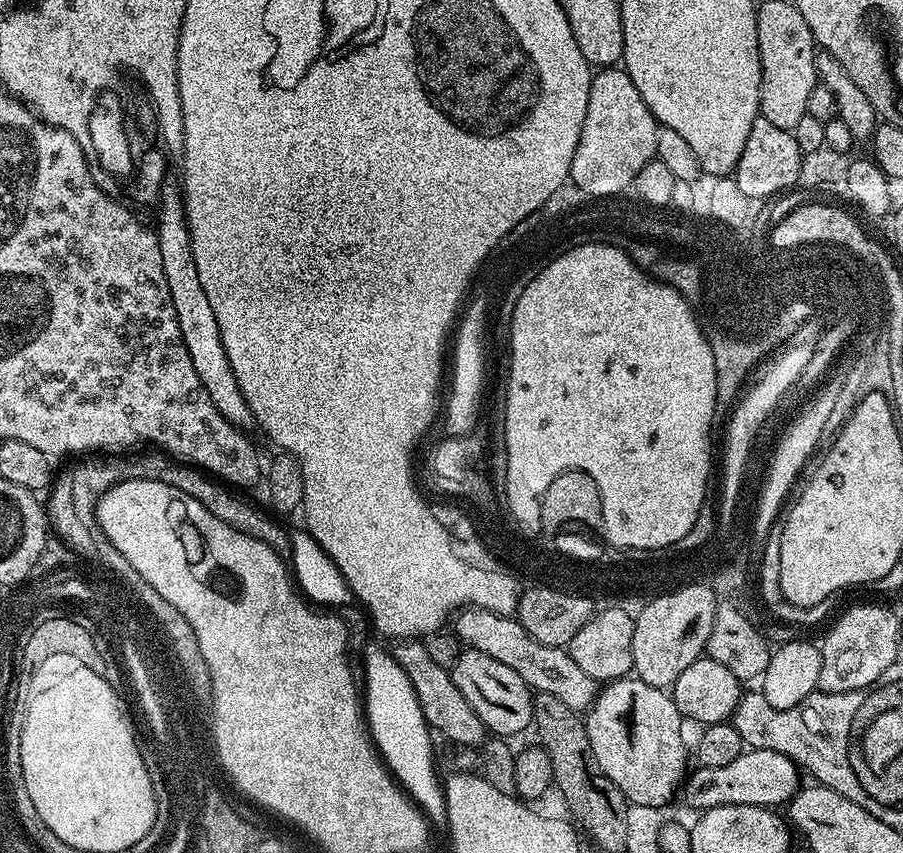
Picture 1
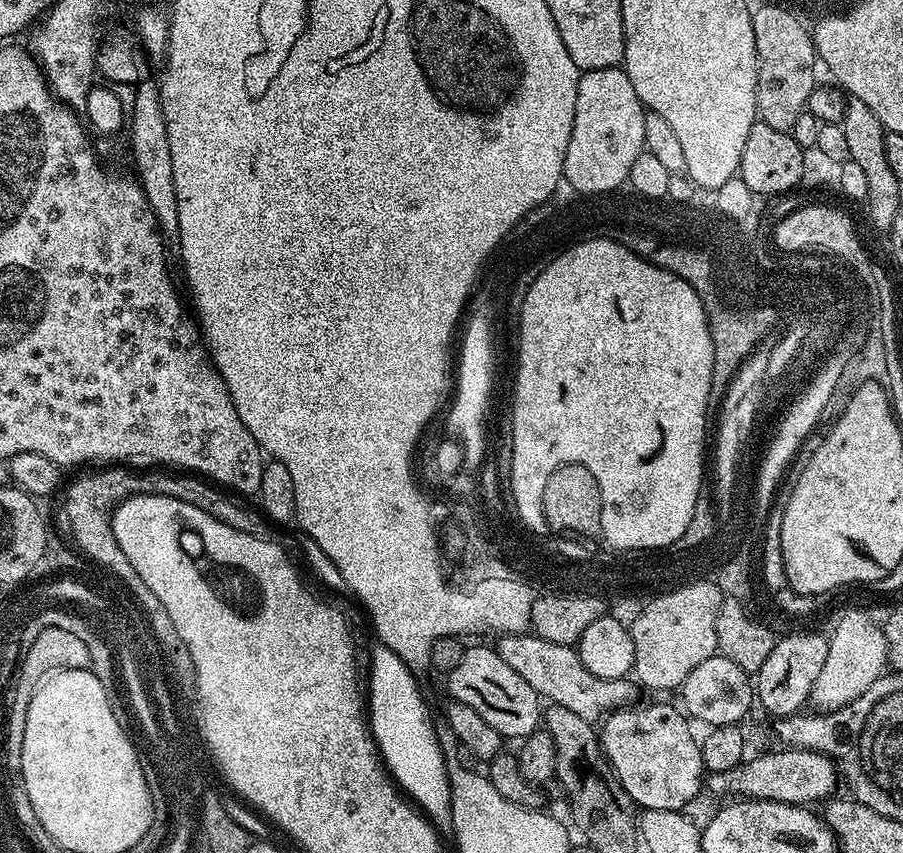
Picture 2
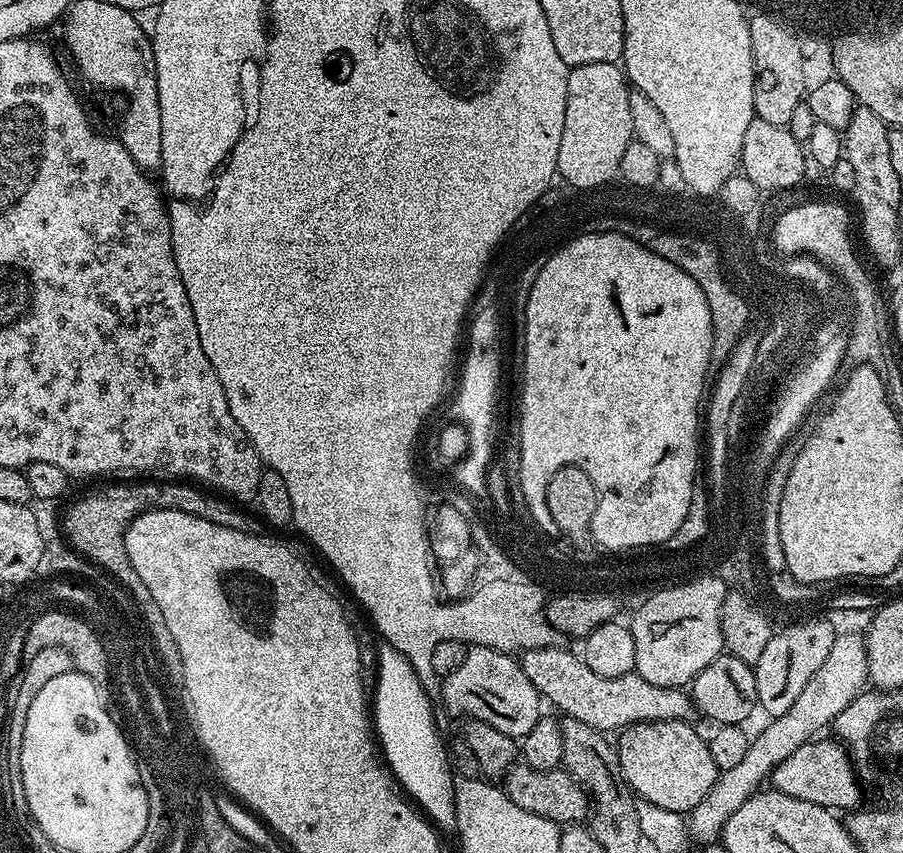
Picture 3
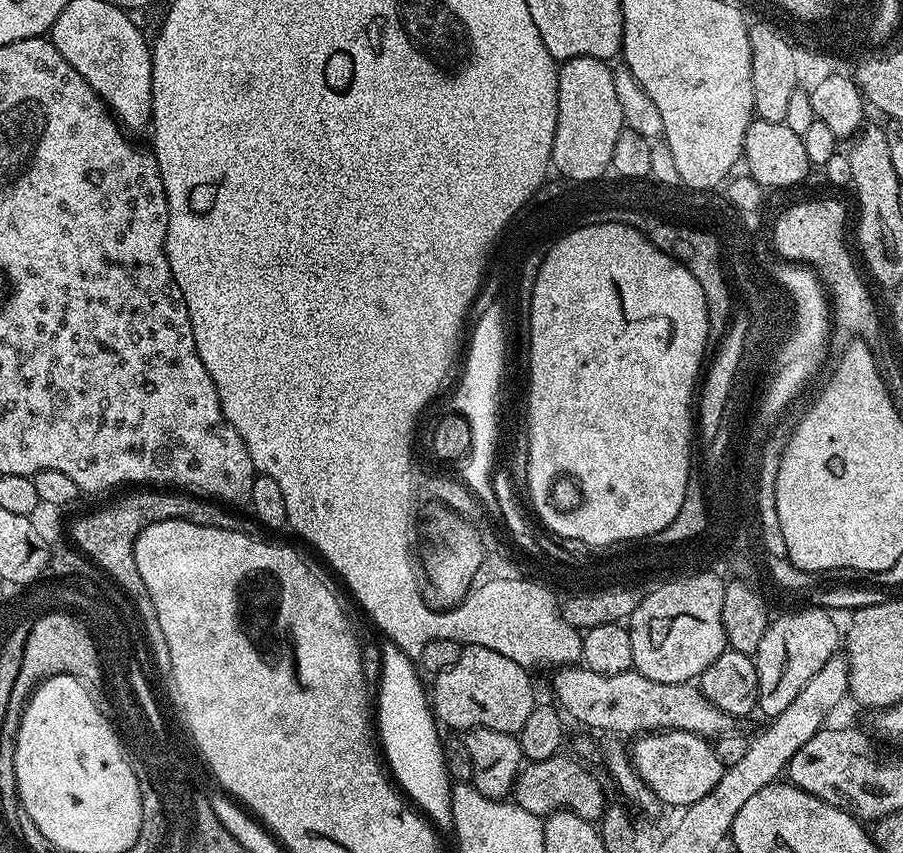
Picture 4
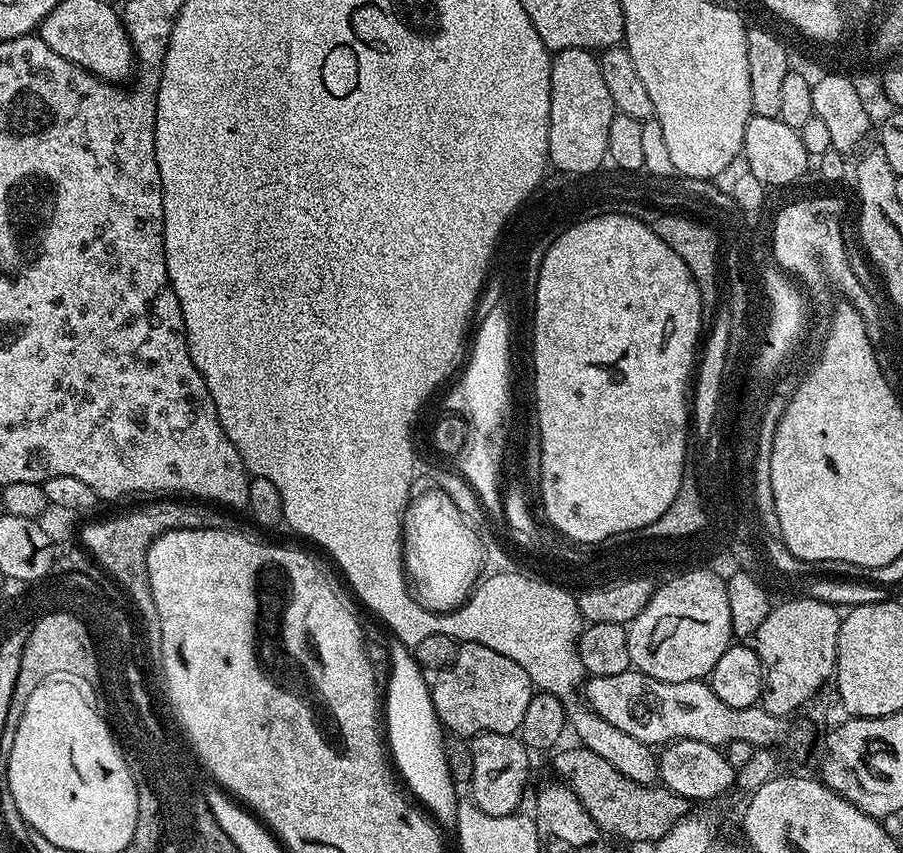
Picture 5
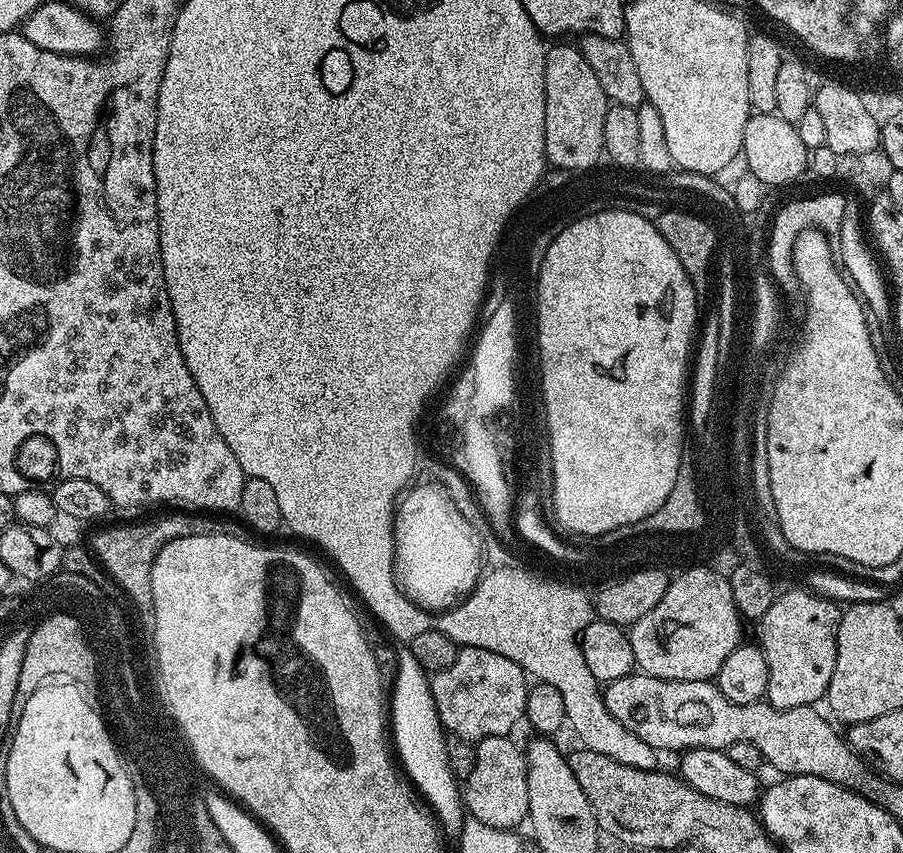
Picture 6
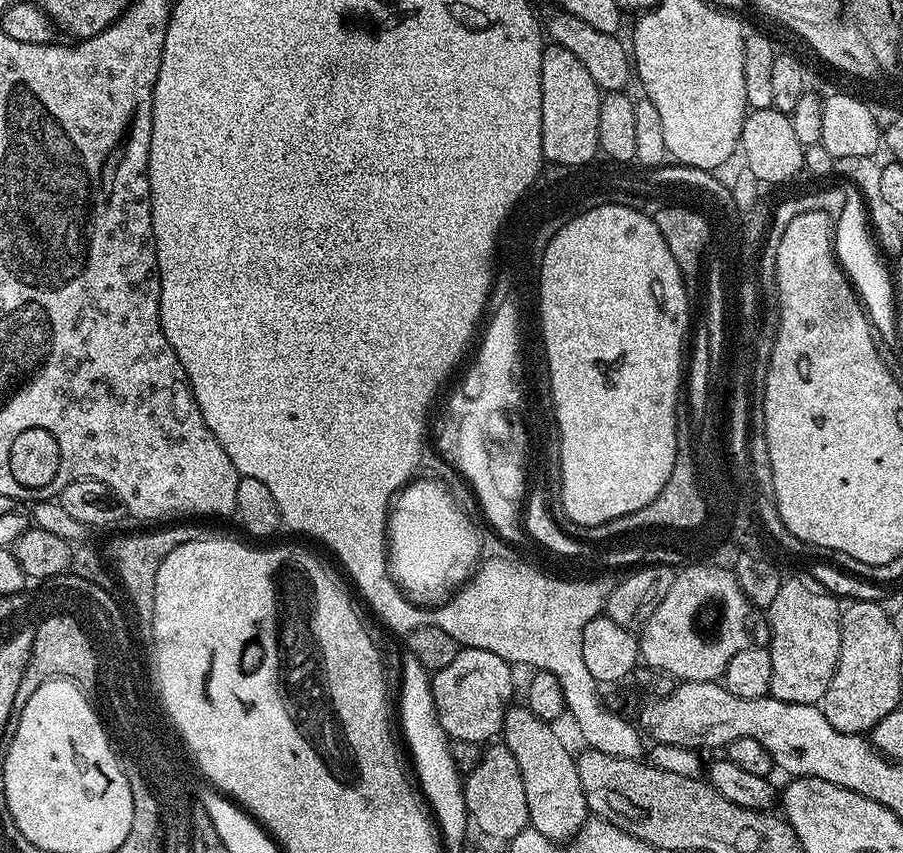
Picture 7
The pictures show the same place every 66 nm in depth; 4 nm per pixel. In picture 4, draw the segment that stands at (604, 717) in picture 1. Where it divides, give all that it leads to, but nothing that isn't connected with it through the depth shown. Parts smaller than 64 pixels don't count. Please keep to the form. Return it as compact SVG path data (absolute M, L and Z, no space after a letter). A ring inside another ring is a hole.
M677 728L672 732L646 732L637 735L631 744L630 755L637 774L664 806L673 804L676 810L683 810L689 804L698 802L698 798L706 798L706 794L710 794L714 786L718 786L718 778L722 778L724 773L724 764L718 762L715 747L705 737Z

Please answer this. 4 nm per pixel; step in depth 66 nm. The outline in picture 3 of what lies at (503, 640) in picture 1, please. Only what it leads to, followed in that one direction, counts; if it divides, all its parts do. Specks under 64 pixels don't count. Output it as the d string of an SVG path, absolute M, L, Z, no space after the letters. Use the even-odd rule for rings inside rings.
M560 647L535 648L519 657L522 670L526 670L526 678L534 682L534 690L538 690L547 703L549 700L560 714L578 718L578 722L586 722L586 726L594 726L594 730L605 734L615 733L638 722L693 719L694 705L687 691L654 686L654 682L646 682L646 678L635 672L622 678L602 678L594 674L594 670L590 670L577 653L575 656Z

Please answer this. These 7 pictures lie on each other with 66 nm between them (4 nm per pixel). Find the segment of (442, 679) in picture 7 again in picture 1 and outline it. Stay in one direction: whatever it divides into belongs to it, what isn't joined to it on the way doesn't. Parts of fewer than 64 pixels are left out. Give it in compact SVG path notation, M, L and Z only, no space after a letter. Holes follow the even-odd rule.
M477 648L461 651L457 664L451 670L452 681L458 690L462 690L462 698L474 706L474 714L482 718L485 729L500 738L509 738L515 732L529 731L532 724L533 691L528 687L510 666L490 658L490 654L482 654Z

